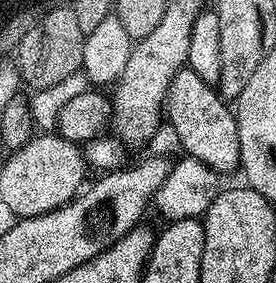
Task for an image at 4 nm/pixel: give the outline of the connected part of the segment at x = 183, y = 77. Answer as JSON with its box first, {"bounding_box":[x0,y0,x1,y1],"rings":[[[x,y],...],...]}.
{"bounding_box":[165,67,241,175],"rings":[[[186,67],[177,71],[167,92],[165,117],[177,131],[179,148],[186,156],[197,158],[220,175],[240,168],[241,143],[232,106],[220,96],[216,86],[202,81],[197,71]]]}

